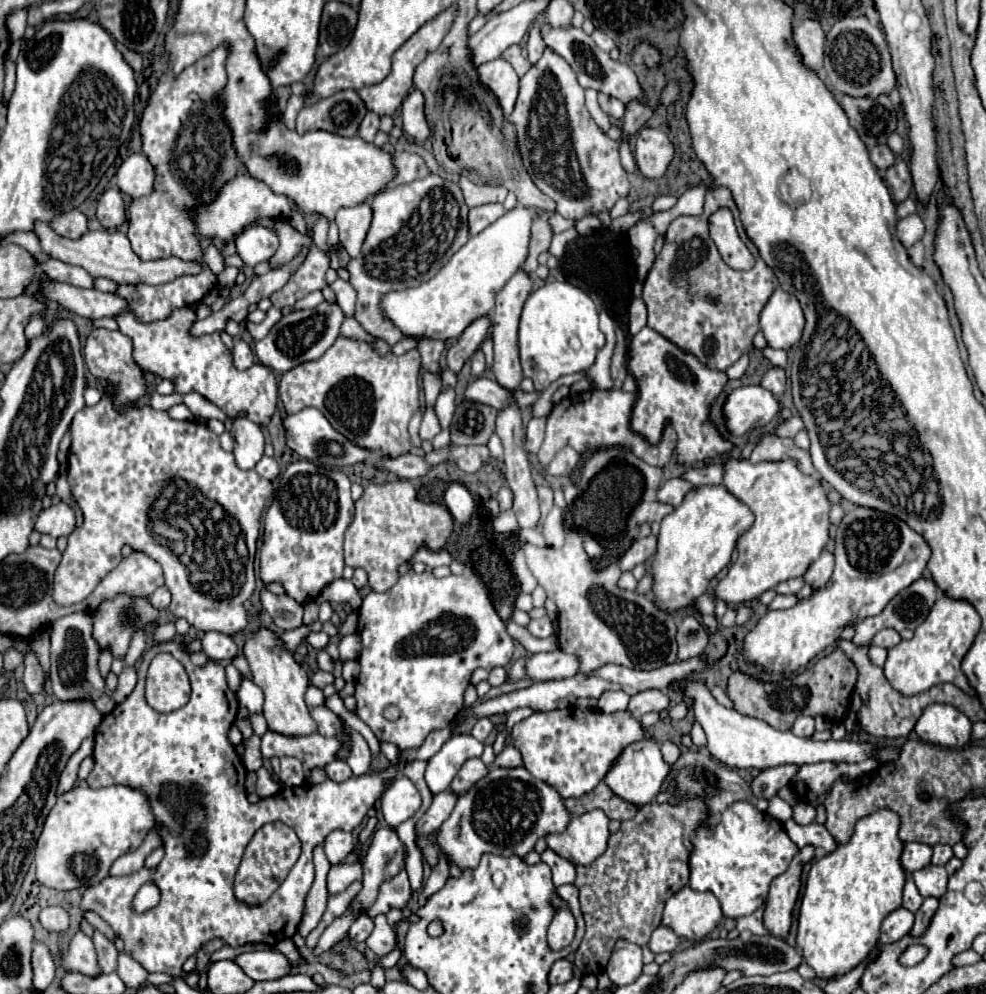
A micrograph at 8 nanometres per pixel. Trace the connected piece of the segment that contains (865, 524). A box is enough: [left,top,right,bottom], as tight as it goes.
[745,506,931,672]

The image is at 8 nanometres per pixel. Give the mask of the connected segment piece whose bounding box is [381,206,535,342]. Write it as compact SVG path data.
M517 206L505 212L499 220L489 224L483 232L469 238L469 242L457 250L451 260L417 288L395 290L381 298L381 310L405 338L413 340L457 340L463 330L477 318L487 316L493 310L495 294L505 282L523 266L527 258L529 230L535 218L535 210Z

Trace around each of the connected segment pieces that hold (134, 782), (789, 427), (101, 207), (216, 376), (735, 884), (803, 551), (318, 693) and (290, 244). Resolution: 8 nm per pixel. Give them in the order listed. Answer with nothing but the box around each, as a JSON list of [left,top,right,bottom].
[[81,640,399,976],[773,414,803,438],[97,188,127,228],[117,308,277,426],[689,802,799,918],[715,460,829,604],[305,686,325,708],[255,220,311,268]]

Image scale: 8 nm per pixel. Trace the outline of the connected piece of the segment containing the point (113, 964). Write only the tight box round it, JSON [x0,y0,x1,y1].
[93,930,117,974]

